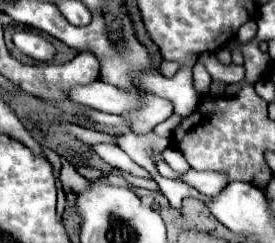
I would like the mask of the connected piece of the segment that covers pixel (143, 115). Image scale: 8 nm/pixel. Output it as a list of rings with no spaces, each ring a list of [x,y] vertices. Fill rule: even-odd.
[[[139,90],[143,96],[143,108],[139,112],[131,112],[129,116],[129,128],[135,134],[151,132],[159,122],[167,120],[173,114],[173,104],[165,98],[159,98],[155,94],[149,94],[145,90]]]

